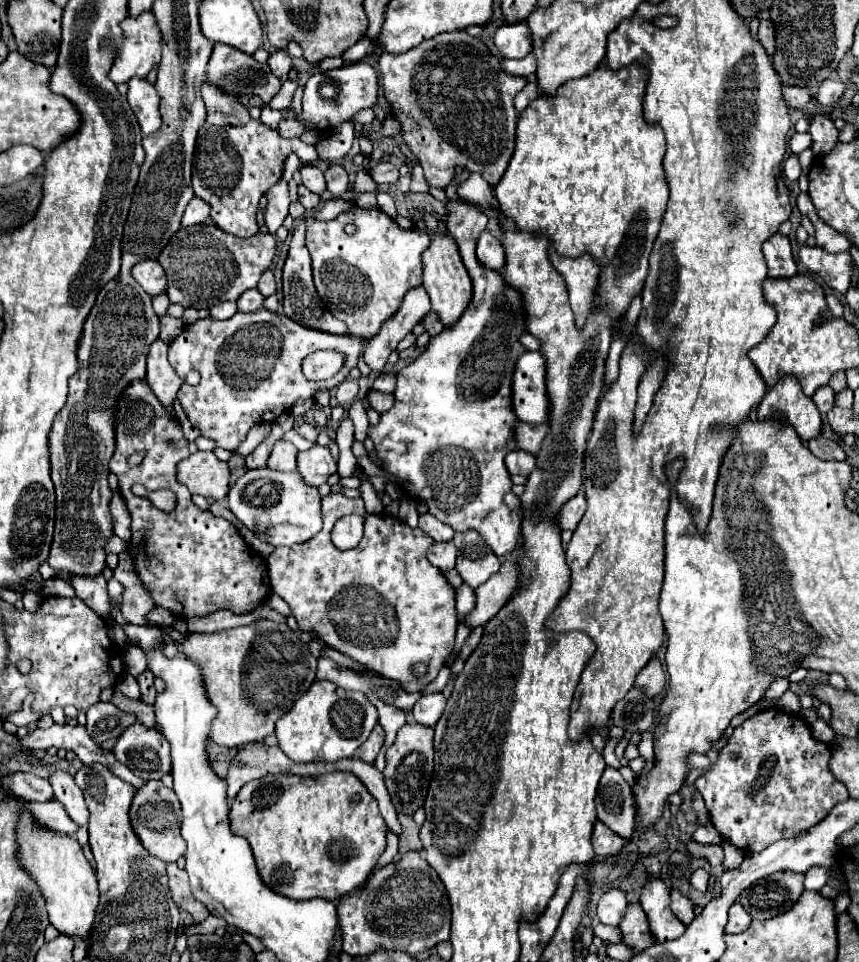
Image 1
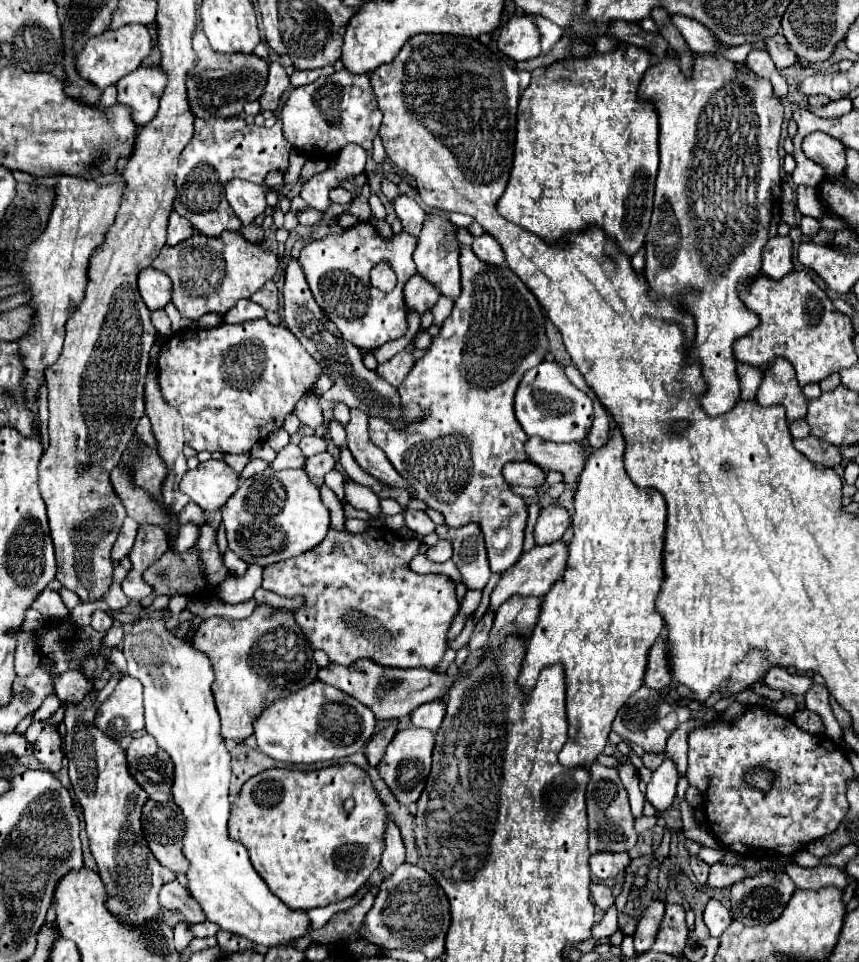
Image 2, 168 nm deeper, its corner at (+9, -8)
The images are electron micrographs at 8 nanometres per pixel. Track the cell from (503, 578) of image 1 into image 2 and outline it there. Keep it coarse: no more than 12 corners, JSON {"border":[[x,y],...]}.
{"border":[[568,545],[522,553],[492,591],[496,611],[512,595],[544,597],[564,575]]}

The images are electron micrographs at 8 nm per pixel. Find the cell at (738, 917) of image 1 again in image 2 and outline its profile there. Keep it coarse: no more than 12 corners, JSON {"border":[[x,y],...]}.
{"border":[[718,899],[708,901],[702,917],[712,937],[720,937],[732,921]]}

